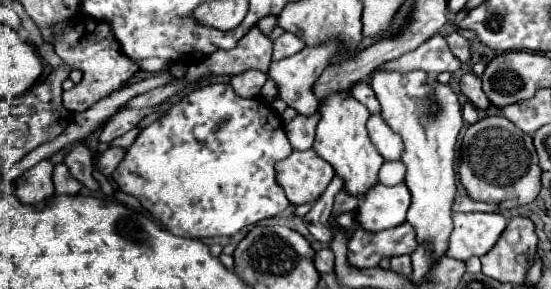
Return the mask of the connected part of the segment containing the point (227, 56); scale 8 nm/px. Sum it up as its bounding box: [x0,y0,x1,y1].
[185,25,271,81]

